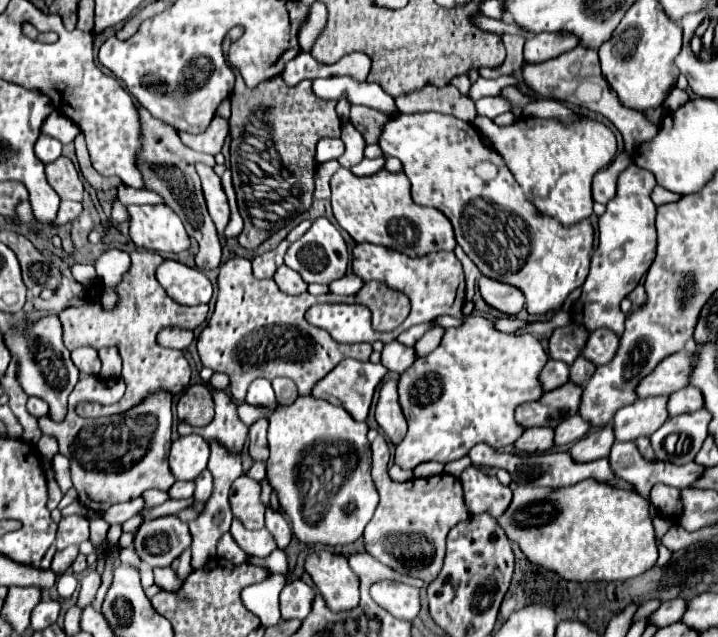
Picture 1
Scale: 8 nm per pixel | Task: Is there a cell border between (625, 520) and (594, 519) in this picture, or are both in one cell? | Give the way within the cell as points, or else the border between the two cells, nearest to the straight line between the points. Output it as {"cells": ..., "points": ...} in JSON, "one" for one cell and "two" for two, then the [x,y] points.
{"cells":"one","points":[[615,521]]}

